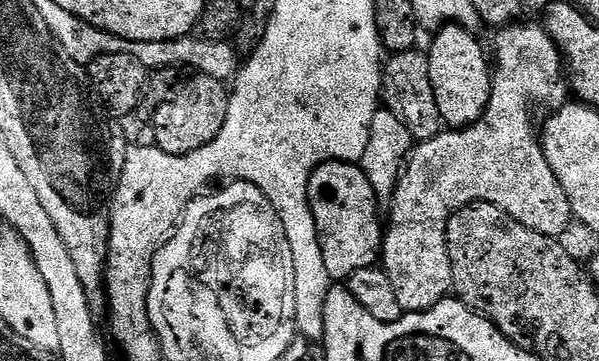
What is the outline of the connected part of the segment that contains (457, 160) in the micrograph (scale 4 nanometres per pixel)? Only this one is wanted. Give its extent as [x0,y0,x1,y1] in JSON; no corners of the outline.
[380,22,572,313]

